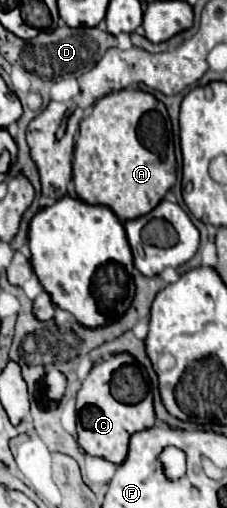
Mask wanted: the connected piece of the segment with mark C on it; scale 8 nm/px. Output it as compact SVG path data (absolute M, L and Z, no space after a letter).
M117 353L117 355L111 355L103 361L95 363L93 369L89 371L89 375L83 379L81 389L77 393L77 441L79 441L79 445L89 455L105 457L105 459L113 461L115 465L125 461L129 437L137 431L143 431L143 429L149 429L155 425L155 411L153 411L153 395L151 393L135 405L119 403L111 395L109 383L111 383L113 373L121 365L133 365L133 357L129 353Z

